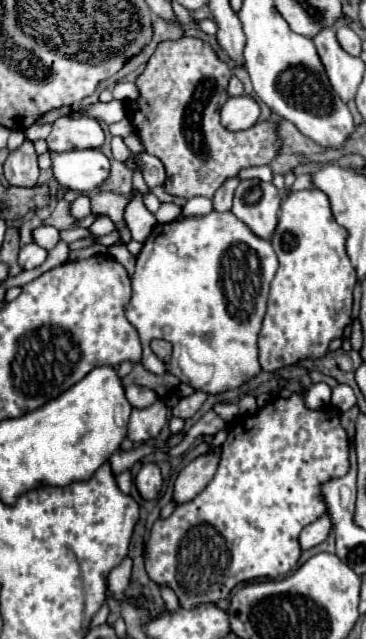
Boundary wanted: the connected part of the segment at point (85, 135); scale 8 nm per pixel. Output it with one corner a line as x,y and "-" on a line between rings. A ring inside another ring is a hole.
63,116
53,122
53,130
47,138
49,150
71,150
71,148
101,148
105,134
95,118
71,118

